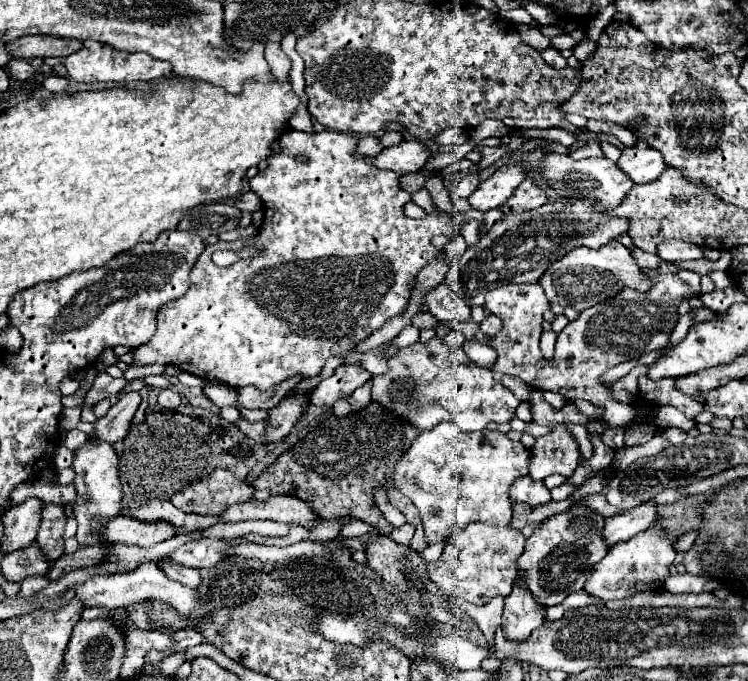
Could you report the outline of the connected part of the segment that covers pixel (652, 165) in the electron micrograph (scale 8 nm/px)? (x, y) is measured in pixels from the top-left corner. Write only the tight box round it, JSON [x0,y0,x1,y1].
[616,137,666,183]

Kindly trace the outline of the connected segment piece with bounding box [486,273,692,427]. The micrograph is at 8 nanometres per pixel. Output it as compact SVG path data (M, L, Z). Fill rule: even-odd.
M654 275L652 279L654 287L646 293L624 289L614 299L584 309L576 321L568 323L558 333L552 361L546 361L538 347L544 313L550 309L542 285L506 285L488 291L486 309L504 321L502 331L490 341L498 353L494 371L520 377L526 385L538 391L554 391L564 399L584 399L602 409L600 419L604 423L612 427L626 427L636 417L634 407L616 401L612 389L606 383L600 383L600 377L618 363L638 359L648 351L664 347L678 321L678 303L684 297L692 297L690 287L676 275Z

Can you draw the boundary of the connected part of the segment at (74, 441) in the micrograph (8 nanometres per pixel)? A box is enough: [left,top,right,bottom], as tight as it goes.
[64,429,88,451]

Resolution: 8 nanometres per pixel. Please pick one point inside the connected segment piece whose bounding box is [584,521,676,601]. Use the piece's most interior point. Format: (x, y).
(641, 564)

